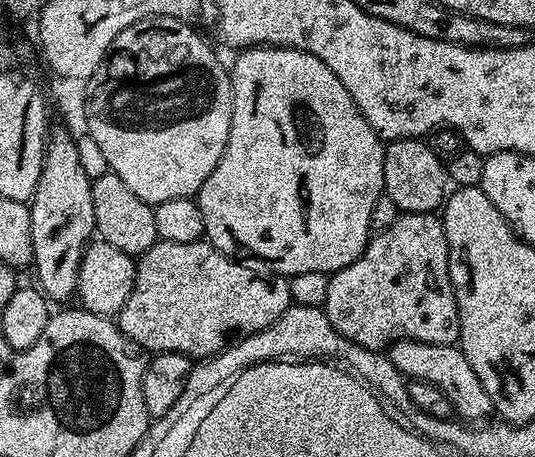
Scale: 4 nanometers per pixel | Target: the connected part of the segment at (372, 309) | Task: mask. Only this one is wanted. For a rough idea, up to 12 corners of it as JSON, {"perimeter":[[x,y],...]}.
{"perimeter":[[403,213],[322,308],[370,351],[458,344],[442,218]]}

